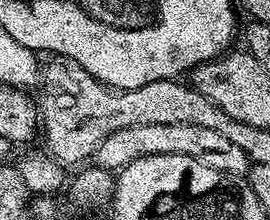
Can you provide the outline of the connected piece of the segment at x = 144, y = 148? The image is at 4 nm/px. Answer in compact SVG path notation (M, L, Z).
M164 124L126 126L126 130L114 130L114 134L110 134L98 146L94 154L94 164L98 168L119 170L138 158L154 154L186 154L186 158L202 160L214 170L237 178L247 177L250 167L248 155L236 143L230 142L230 138L218 134L218 130L210 130L207 126L166 126Z

